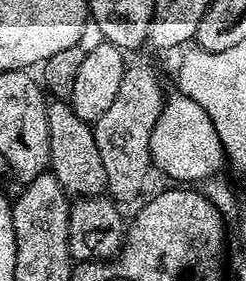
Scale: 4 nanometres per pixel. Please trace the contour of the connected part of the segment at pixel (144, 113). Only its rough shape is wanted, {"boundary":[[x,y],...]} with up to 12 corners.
{"boundary":[[126,67],[92,125],[105,187],[133,200],[151,173],[151,130],[167,92]]}

